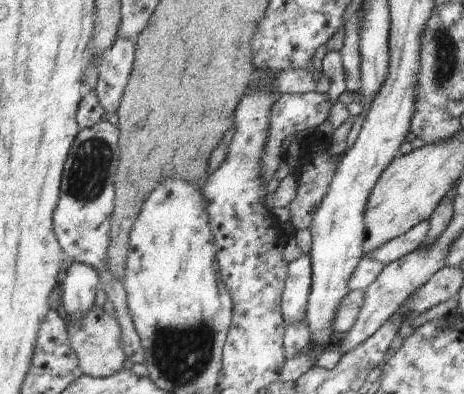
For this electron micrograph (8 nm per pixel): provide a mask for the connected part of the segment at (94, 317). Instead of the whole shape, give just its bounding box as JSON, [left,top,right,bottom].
[61,304,126,378]

